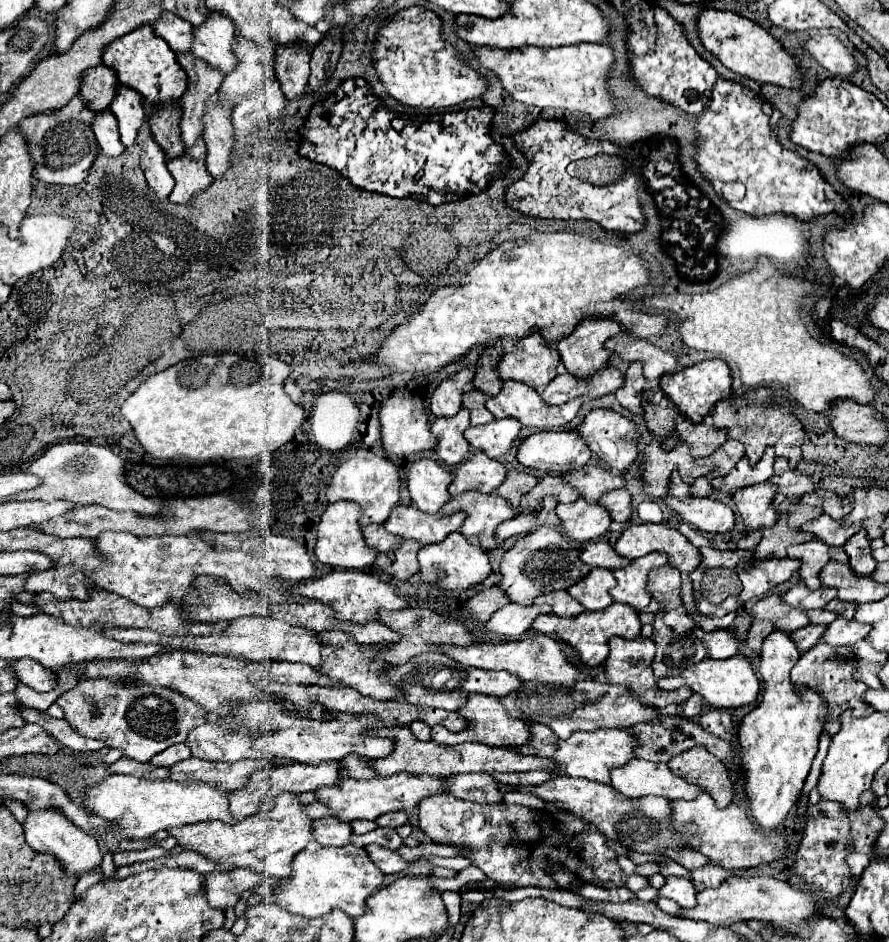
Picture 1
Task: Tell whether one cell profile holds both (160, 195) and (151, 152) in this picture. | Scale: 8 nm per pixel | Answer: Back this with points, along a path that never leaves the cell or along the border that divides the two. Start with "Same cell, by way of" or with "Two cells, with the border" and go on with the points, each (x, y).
Same cell, by way of (157, 158)

